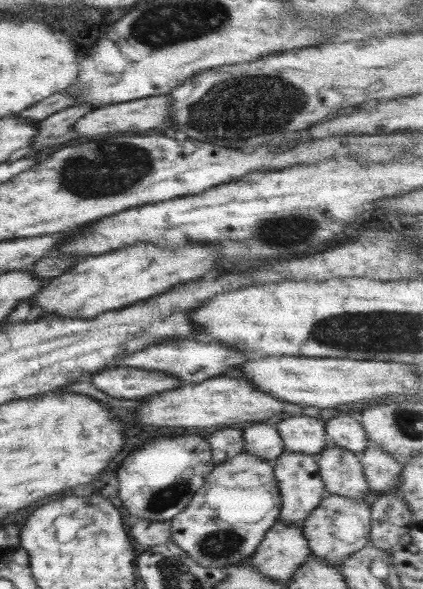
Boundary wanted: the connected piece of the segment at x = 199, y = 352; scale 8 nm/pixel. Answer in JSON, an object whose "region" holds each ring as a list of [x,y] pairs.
{"region":[[[168,341],[160,343],[148,349],[142,349],[134,355],[128,355],[118,365],[130,365],[140,369],[152,369],[152,371],[166,371],[171,376],[180,377],[182,383],[200,383],[210,377],[232,375],[239,365],[246,363],[249,359],[244,352],[236,351],[226,345],[212,345],[212,343],[198,343],[198,341]]]}

